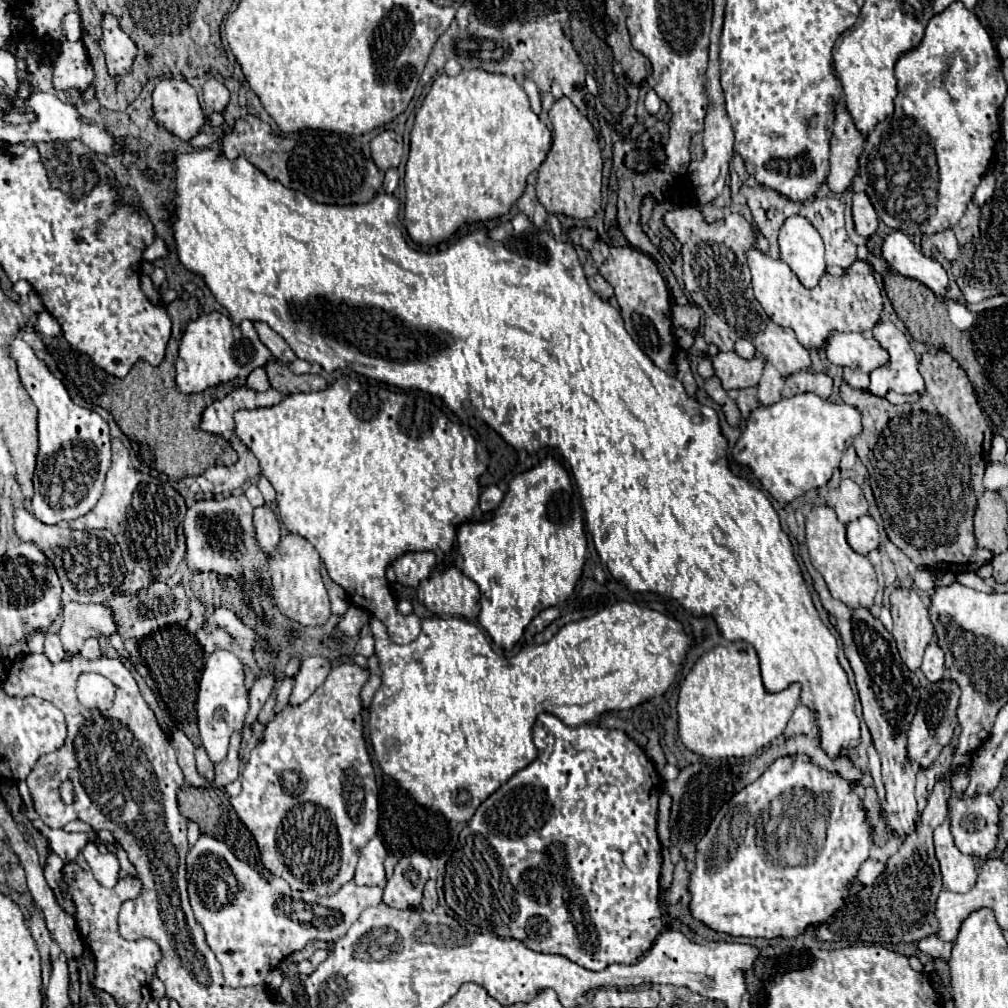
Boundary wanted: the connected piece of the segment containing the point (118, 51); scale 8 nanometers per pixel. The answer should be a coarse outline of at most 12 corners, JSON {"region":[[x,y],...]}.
{"region":[[101,15],[100,46],[111,76],[128,73],[137,47],[117,17]]}

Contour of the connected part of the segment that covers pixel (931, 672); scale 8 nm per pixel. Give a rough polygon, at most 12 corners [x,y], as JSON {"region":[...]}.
{"region":[[933,639],[923,655],[921,671],[929,681],[945,673],[943,651]]}

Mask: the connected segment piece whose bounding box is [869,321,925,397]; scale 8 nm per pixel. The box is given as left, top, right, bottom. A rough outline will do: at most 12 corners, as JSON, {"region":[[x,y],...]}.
{"region":[[889,321],[873,337],[891,361],[871,373],[869,391],[925,393],[907,337]]}

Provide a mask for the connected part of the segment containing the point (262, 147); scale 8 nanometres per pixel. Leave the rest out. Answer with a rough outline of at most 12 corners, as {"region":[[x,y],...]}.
{"region":[[255,115],[223,135],[271,181],[325,205],[371,201],[383,173],[353,137],[273,135]]}

